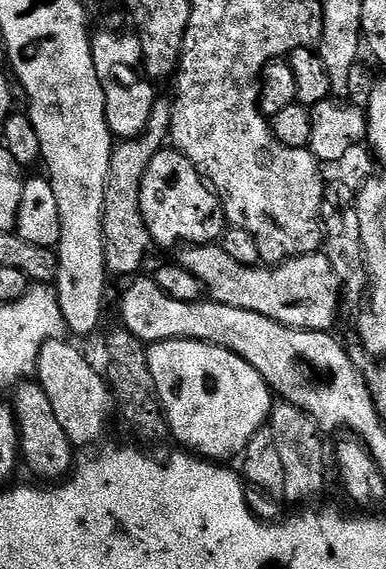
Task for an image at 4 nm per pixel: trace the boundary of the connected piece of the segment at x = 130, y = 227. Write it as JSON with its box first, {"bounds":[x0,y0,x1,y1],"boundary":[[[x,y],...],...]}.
{"bounds":[103,96,172,278],"boundary":[[[160,96],[156,100],[149,123],[141,136],[120,140],[111,150],[109,179],[105,187],[103,242],[107,272],[112,278],[134,278],[140,272],[138,269],[146,263],[151,249],[153,250],[149,227],[145,221],[145,215],[141,213],[141,183],[145,179],[145,171],[149,171],[149,163],[153,163],[156,155],[168,144],[171,136],[172,104],[170,96],[168,98]]]}

